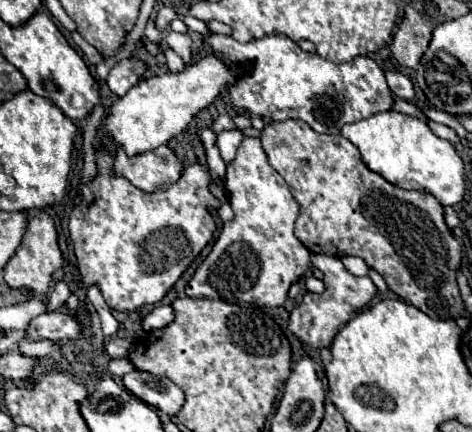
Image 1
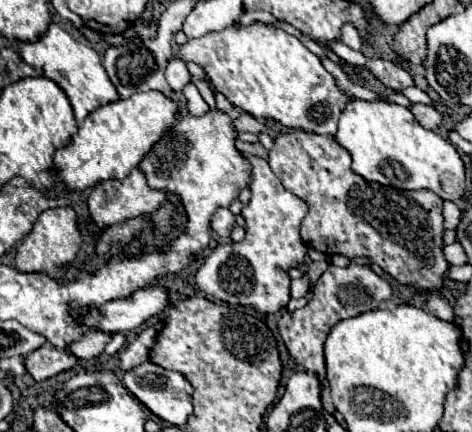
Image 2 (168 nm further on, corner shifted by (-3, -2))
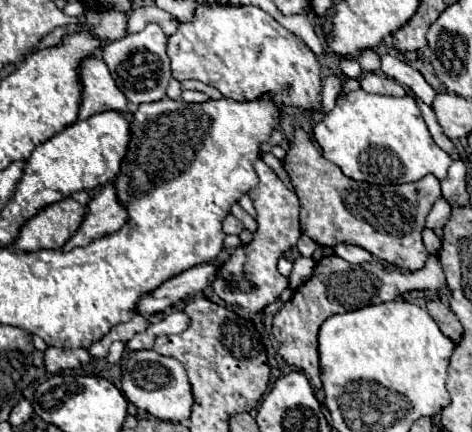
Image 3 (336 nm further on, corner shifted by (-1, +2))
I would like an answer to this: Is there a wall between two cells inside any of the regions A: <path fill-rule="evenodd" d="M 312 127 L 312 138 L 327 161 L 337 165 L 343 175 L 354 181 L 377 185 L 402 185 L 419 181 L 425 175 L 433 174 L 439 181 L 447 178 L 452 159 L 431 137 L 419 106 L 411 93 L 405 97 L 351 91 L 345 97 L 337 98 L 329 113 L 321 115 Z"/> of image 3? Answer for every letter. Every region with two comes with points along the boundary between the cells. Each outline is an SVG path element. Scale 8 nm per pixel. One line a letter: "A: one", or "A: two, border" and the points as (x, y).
A: one

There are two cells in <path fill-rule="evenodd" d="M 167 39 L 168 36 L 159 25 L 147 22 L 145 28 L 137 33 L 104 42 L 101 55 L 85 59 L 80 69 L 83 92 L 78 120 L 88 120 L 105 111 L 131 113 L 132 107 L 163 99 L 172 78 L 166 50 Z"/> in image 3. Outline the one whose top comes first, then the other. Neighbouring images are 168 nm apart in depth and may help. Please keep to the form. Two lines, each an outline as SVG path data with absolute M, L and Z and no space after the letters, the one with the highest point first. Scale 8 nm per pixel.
M147 22L145 28L137 33L127 34L122 39L102 44L101 58L105 61L117 87L127 97L131 107L152 101L160 101L166 96L171 75L170 59L167 55L168 36L159 25Z
M101 55L90 57L81 63L80 78L83 92L78 120L88 120L105 111L131 113L130 102L117 87Z

